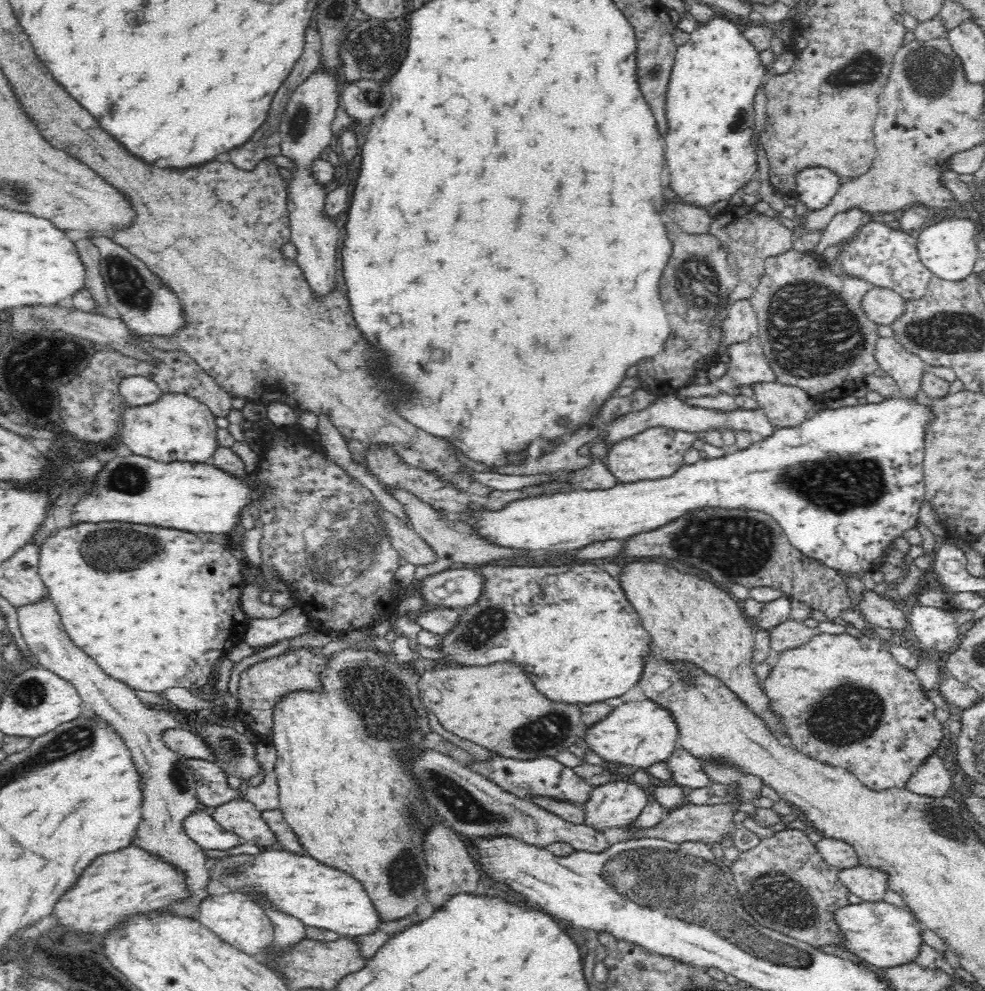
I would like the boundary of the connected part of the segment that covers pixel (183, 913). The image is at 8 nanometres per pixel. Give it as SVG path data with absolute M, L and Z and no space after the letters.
M51 599L39 604L20 606L20 608L17 609L17 616L22 638L24 638L26 646L28 646L28 650L36 656L39 666L54 671L58 676L66 677L66 680L74 684L86 709L92 712L96 711L96 713L102 715L102 717L108 720L108 723L122 735L126 745L129 746L130 752L132 752L134 763L136 763L138 771L140 771L142 777L144 777L144 780L142 780L143 798L141 800L141 819L134 833L134 838L131 840L131 845L145 850L147 854L155 856L155 858L161 860L163 864L169 864L173 870L177 870L181 876L185 876L183 878L183 884L185 884L185 890L189 892L183 899L174 901L156 911L165 912L165 914L171 914L172 916L179 916L179 918L196 919L195 917L198 915L202 900L206 900L206 898L209 897L206 886L208 886L210 879L204 867L204 864L206 864L204 848L190 838L190 835L186 833L184 824L185 819L188 818L190 814L200 812L200 810L203 810L205 807L197 797L196 779L188 764L189 758L180 755L178 751L174 751L170 746L167 746L165 738L162 737L162 734L164 734L166 730L184 728L184 722L178 720L178 718L175 718L164 709L158 709L142 703L136 696L135 691L123 680L108 675L106 671L102 670L102 668L96 664L94 658L90 658L86 652L82 652L82 648L78 648L78 646L70 640L68 632L64 630L58 612L56 612L54 606L52 606Z

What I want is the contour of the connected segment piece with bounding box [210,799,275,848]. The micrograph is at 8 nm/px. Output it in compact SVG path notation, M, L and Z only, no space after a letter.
M232 799L210 810L211 818L226 830L256 844L260 848L273 848L275 840L261 817L261 812L250 802Z

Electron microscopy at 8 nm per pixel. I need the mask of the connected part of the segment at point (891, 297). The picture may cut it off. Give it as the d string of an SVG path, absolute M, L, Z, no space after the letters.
M874 287L862 300L868 318L879 325L891 325L906 314L907 301L901 294L890 289Z

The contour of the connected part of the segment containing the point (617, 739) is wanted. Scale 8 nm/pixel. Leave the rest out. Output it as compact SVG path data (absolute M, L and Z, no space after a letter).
M654 699L628 701L616 707L606 718L586 728L582 737L586 746L600 758L646 770L652 764L665 762L679 748L680 730L672 714Z

